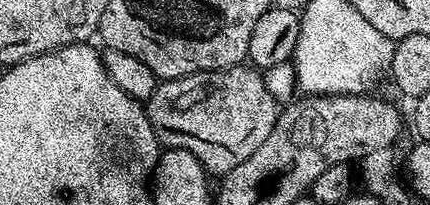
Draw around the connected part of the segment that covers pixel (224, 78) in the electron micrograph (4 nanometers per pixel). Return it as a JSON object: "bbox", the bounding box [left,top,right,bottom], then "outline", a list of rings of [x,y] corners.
{"bbox":[146,65,278,175],"outline":[[[235,65],[232,69],[211,69],[209,73],[191,73],[185,77],[161,80],[157,84],[152,98],[146,102],[146,112],[152,124],[152,129],[156,133],[156,140],[160,142],[161,146],[190,151],[190,155],[194,155],[200,160],[209,174],[223,175],[229,173],[234,167],[238,167],[238,163],[250,159],[250,155],[254,155],[254,151],[258,151],[258,147],[262,147],[262,143],[266,143],[266,135],[270,135],[270,131],[274,127],[278,116],[278,103],[270,95],[270,91],[266,91],[266,83],[263,76],[255,68]]]}

